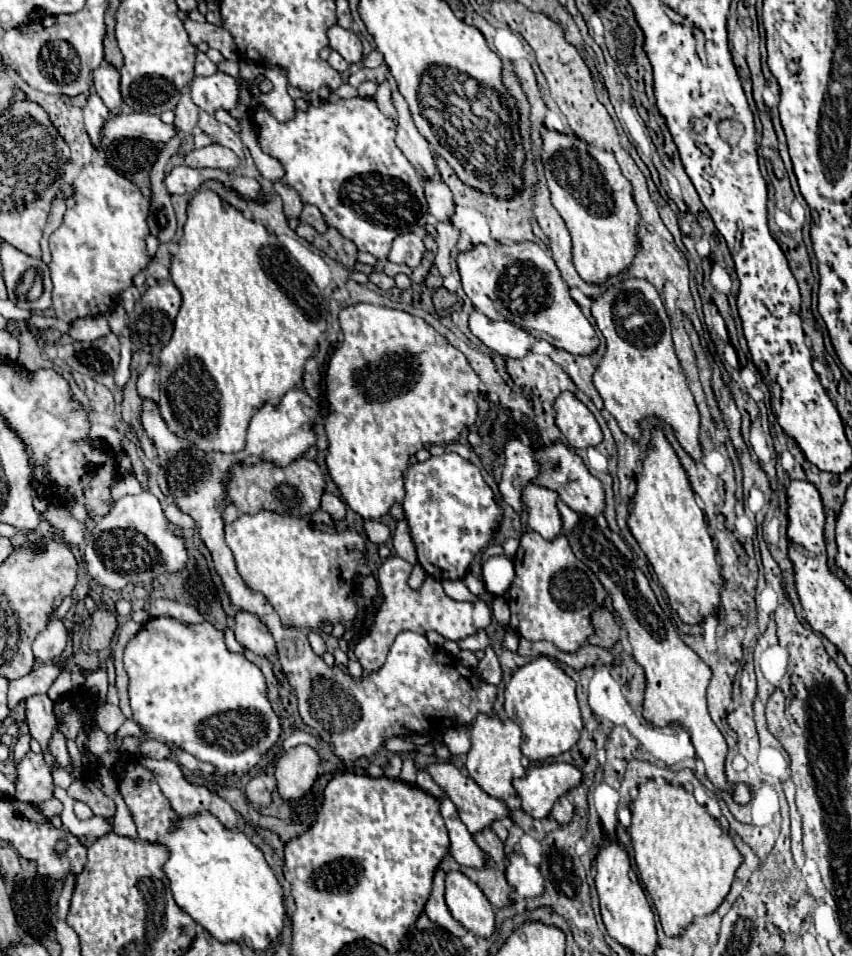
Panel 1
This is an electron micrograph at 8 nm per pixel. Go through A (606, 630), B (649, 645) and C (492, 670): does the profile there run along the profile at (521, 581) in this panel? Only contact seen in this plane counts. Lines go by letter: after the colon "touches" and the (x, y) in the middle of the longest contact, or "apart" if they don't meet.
A: touches (591, 621)
B: touches (584, 564)
C: apart

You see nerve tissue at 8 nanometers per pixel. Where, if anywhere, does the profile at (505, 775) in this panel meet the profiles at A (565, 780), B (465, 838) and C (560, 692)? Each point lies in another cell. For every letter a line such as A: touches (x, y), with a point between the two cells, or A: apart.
A: touches (516, 778)
B: apart
C: touches (520, 729)

